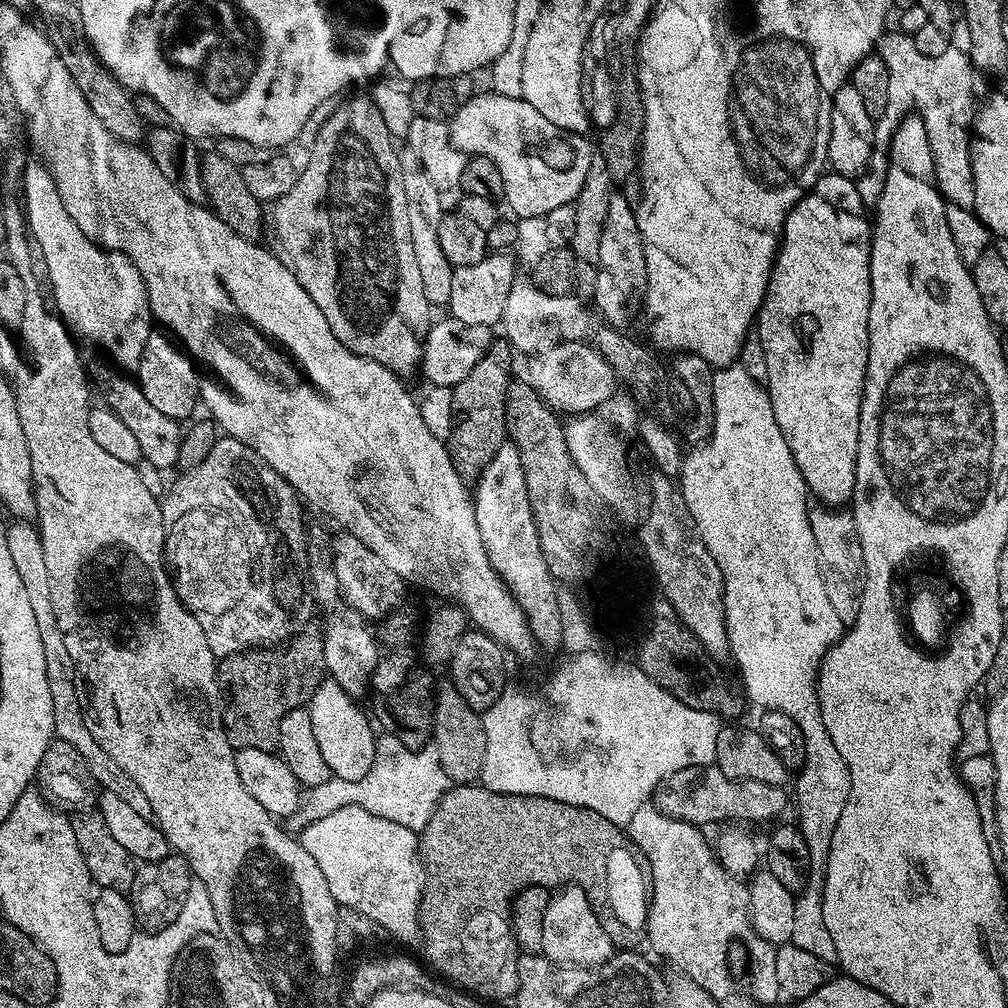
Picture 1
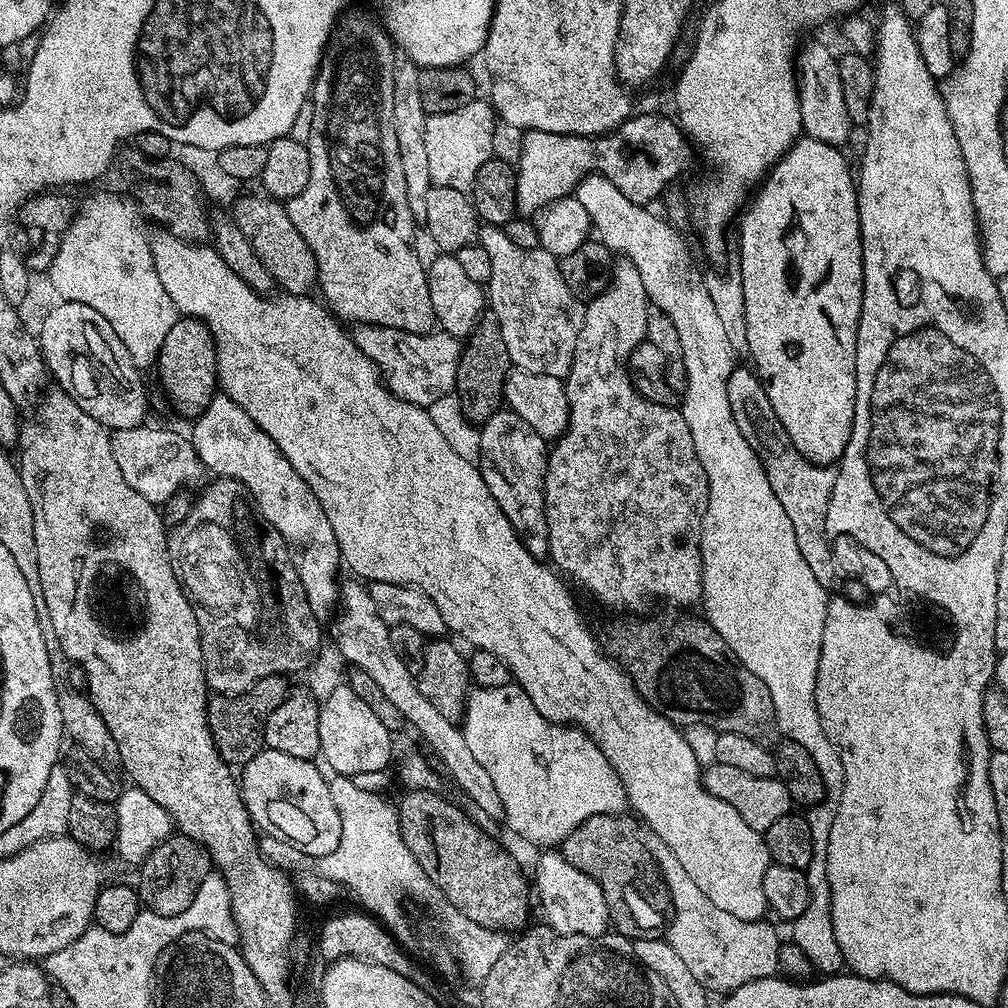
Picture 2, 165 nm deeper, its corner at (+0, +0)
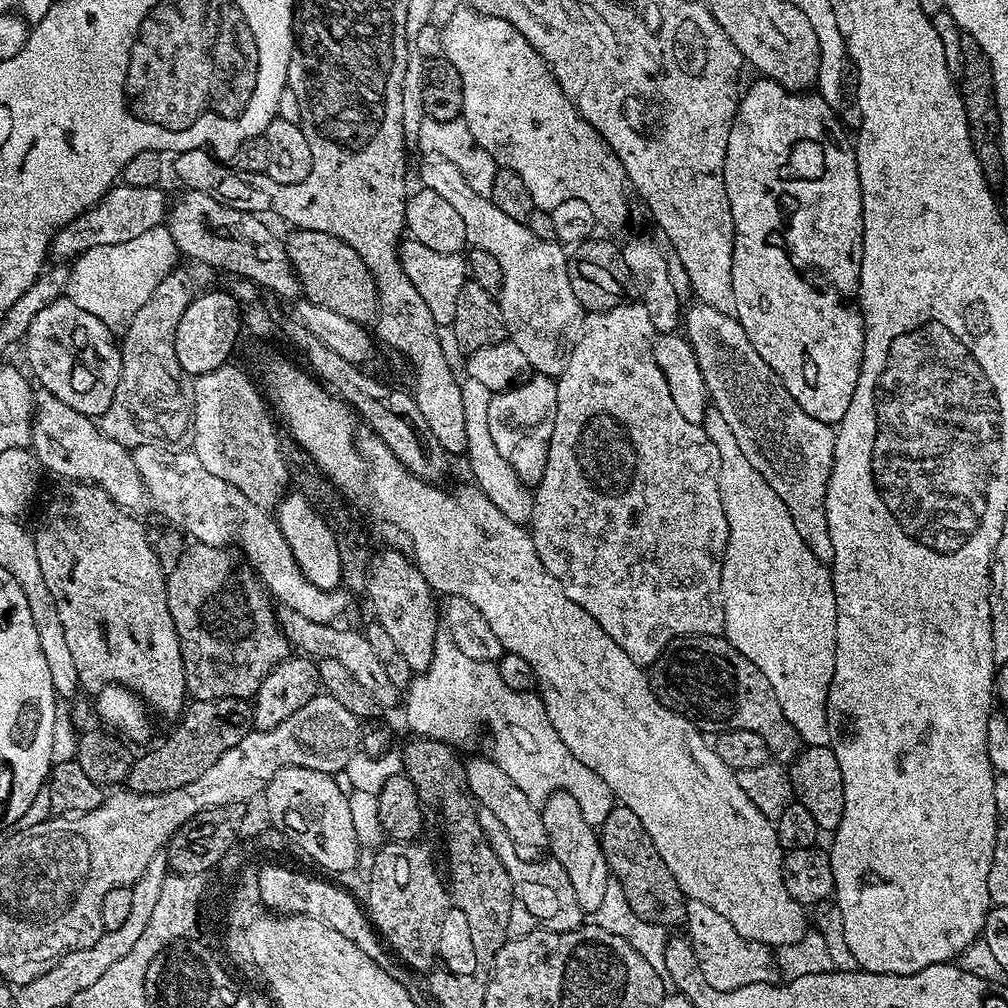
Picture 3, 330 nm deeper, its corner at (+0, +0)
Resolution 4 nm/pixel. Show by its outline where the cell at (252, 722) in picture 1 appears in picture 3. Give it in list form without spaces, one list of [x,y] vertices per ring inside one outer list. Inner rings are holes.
[[[238,698],[192,700],[179,717],[176,729],[153,752],[137,755],[126,781],[127,791],[138,794],[158,794],[190,786],[194,778],[210,770],[226,750],[238,746],[253,727],[252,704]]]

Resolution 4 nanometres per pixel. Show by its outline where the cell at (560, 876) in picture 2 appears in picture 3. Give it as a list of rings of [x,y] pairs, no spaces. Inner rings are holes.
[[[556,792],[542,804],[542,822],[548,831],[547,851],[551,859],[557,860],[570,877],[578,906],[585,914],[594,914],[602,906],[606,886],[610,879],[608,863],[600,845],[597,829],[586,818],[582,818],[582,808],[568,792]]]

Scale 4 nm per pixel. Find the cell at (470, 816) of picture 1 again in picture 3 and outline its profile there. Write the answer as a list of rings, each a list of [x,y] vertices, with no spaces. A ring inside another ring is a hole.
[[[613,806],[602,826],[599,838],[608,863],[609,873],[626,890],[626,902],[630,902],[630,906],[634,906],[634,912],[640,918],[646,918],[651,924],[659,924],[665,930],[671,929],[671,924],[683,925],[686,920],[684,891],[678,886],[674,874],[670,874],[670,866],[666,866],[666,862],[662,862],[662,854],[658,854],[654,842],[650,842],[650,834],[646,834],[646,826],[642,826],[638,814],[634,814],[634,810],[623,806]]]

